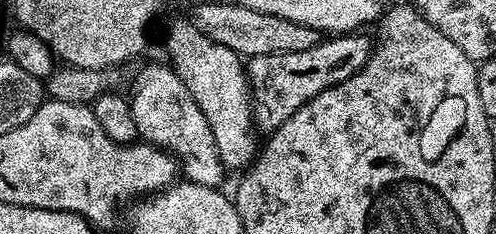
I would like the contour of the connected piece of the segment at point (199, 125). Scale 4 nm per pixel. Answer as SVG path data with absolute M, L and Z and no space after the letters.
M165 63L147 66L137 77L137 86L134 87L133 93L131 92L129 106L131 115L135 115L138 138L142 142L158 145L165 152L172 153L179 162L179 169L184 180L194 181L212 189L224 186L227 170L225 164L219 159L219 147L215 143L215 135L211 131L203 111L199 111L195 99L191 99L191 91L187 91L187 87L183 87L183 79L179 79L179 75L175 75L173 68Z

